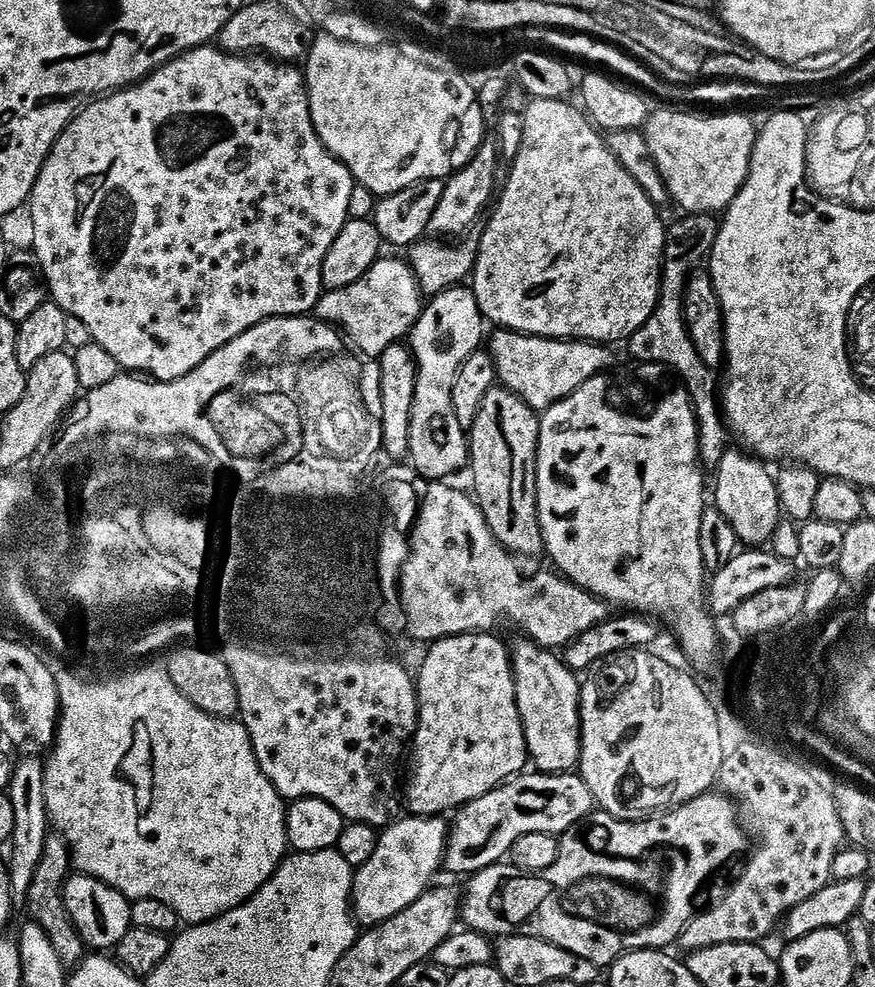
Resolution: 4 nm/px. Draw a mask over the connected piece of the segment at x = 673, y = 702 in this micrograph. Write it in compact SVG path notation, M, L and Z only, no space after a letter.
M637 650L635 652L615 652L612 656L601 660L595 668L583 677L580 686L580 762L578 775L590 788L595 803L603 811L620 820L638 820L649 814L659 814L671 810L681 804L698 798L703 792L709 791L719 781L720 767L724 761L721 735L718 730L718 716L707 701L706 694L698 688L696 676L691 671L683 672L675 668L668 660L648 652L652 650Z

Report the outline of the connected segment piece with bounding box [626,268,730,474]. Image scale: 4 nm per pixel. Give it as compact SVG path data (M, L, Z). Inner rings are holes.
M676 268L676 272L669 272L667 269L663 269L660 274L660 297L658 298L658 306L654 310L654 314L650 314L650 318L646 318L646 322L637 330L632 337L626 341L626 348L628 348L628 352L633 356L636 360L641 360L644 363L644 366L659 366L661 369L669 370L668 368L673 368L674 371L680 375L680 380L682 383L683 391L688 393L688 397L692 399L692 409L696 412L696 425L698 426L698 446L700 447L700 463L705 471L705 473L712 474L715 473L716 467L722 462L722 458L725 454L730 451L730 444L728 444L728 440L730 441L730 433L726 425L726 421L724 419L724 414L722 411L722 396L718 391L718 376L716 380L717 373L706 366L706 362L702 362L702 358L698 354L698 350L694 350L694 342L690 338L690 334L688 333L688 327L686 326L686 318L684 317L684 295L686 294L686 286L688 285L688 279L684 276L684 272L680 272L680 268Z

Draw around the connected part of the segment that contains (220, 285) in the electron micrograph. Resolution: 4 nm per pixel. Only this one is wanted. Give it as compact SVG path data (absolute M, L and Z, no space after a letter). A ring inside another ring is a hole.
M219 46L195 48L176 56L169 64L163 64L144 80L137 80L136 83L129 84L127 88L118 88L115 92L109 92L85 103L73 116L64 133L56 139L52 153L49 154L48 161L44 163L40 171L40 177L32 187L30 209L32 208L32 248L36 251L37 260L35 263L42 273L42 280L47 287L51 303L57 304L67 316L78 318L87 327L91 336L91 343L102 346L102 350L107 350L114 357L114 362L120 364L121 369L132 374L143 374L153 381L176 380L190 374L196 367L201 366L206 358L210 358L215 351L222 349L227 343L234 342L234 338L246 334L246 330L258 326L258 322L266 322L270 318L278 318L279 316L306 316L315 309L316 304L326 291L322 278L326 254L330 254L330 246L334 246L338 234L342 234L342 230L348 224L350 194L356 186L357 183L353 180L350 170L341 160L336 160L334 154L330 154L330 150L326 150L322 138L318 138L310 114L310 102L308 101L304 74L299 67L288 62L271 59L263 54L233 54L225 52Z

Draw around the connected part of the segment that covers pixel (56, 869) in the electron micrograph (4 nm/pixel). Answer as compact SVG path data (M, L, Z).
M49 835L42 850L42 860L38 862L38 870L34 870L34 880L30 882L26 901L26 909L28 908L29 914L32 915L29 917L35 924L42 926L42 930L46 930L46 938L50 938L54 951L58 953L58 958L62 958L62 966L65 970L79 966L80 961L86 955L84 939L78 934L76 922L64 905L64 884L68 881L72 867L72 853L63 836Z

